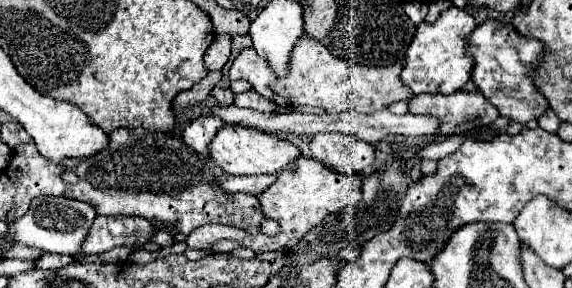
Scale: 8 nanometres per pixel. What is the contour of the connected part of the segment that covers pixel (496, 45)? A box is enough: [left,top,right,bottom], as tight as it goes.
[466,20,550,124]

